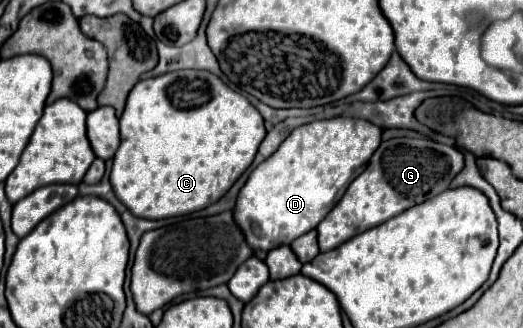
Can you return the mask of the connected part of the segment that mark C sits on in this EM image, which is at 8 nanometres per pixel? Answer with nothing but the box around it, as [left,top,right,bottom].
[111,69,265,219]

